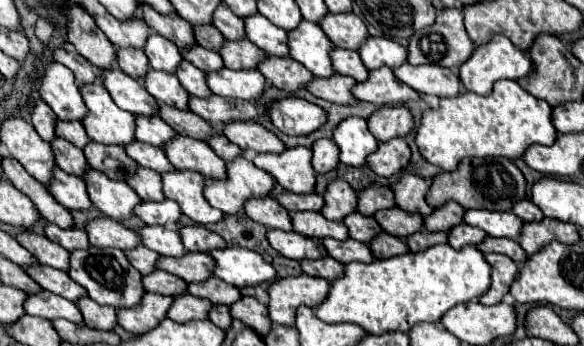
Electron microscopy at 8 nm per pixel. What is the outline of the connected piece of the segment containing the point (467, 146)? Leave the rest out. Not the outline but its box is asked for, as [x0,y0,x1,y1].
[416,82,556,172]

